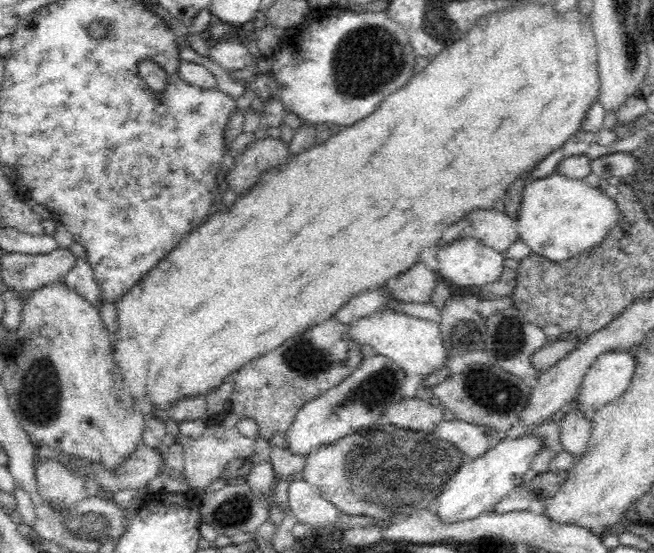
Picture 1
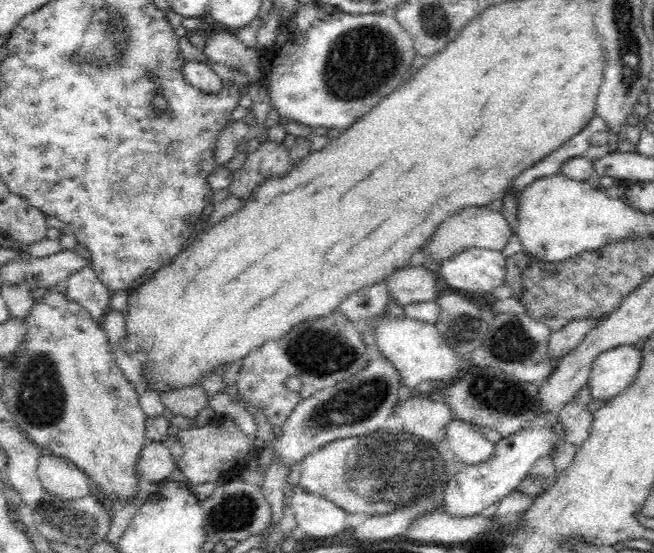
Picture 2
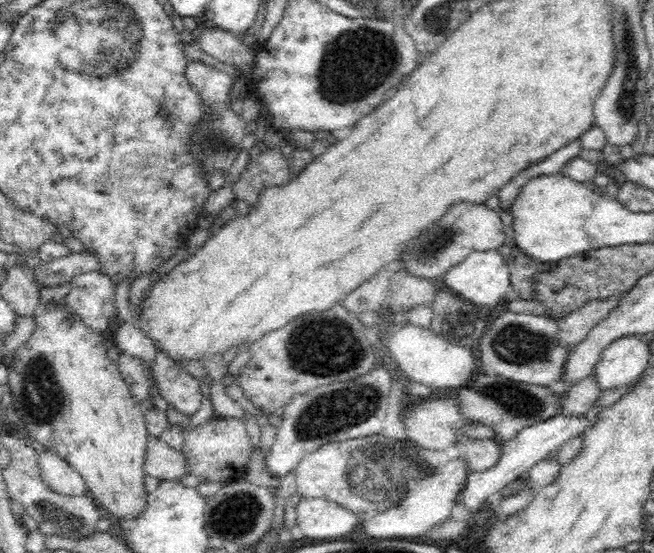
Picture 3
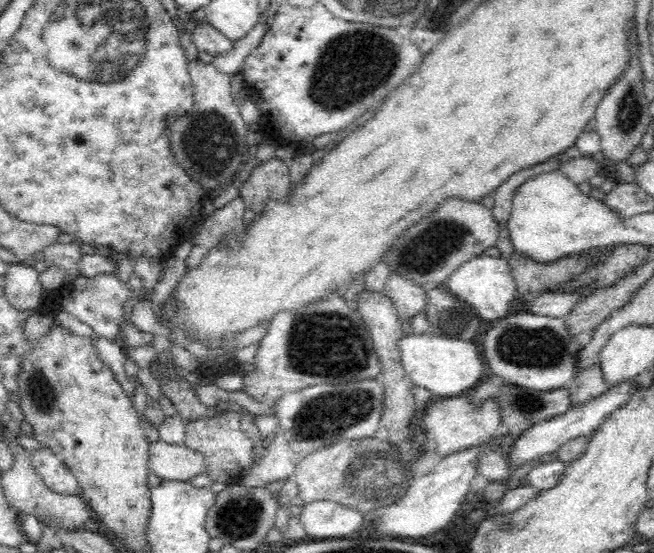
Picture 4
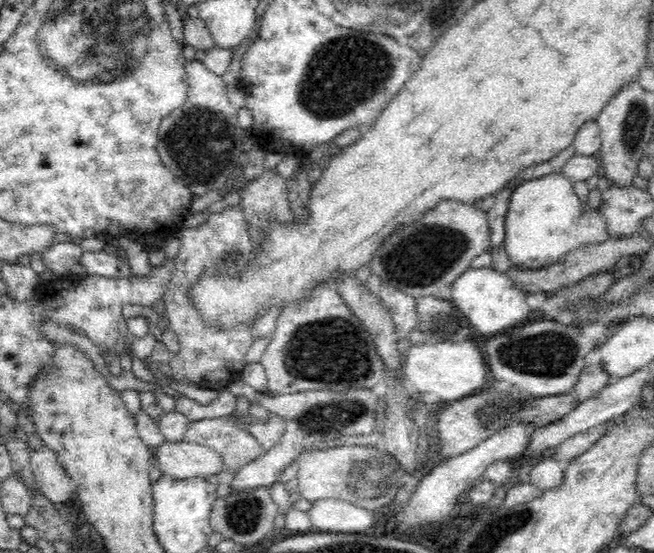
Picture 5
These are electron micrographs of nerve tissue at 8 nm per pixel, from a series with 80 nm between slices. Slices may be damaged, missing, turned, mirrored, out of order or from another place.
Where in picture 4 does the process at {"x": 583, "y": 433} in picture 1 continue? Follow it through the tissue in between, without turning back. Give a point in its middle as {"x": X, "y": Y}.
{"x": 588, "y": 385}

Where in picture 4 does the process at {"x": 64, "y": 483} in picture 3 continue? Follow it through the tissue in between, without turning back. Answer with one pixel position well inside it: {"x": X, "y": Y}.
{"x": 55, "y": 474}

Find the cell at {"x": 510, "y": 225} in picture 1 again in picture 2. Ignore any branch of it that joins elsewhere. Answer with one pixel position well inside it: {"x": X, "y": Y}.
{"x": 476, "y": 227}

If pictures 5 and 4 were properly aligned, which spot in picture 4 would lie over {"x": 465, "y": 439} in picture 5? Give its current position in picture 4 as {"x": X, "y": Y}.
{"x": 465, "y": 438}

